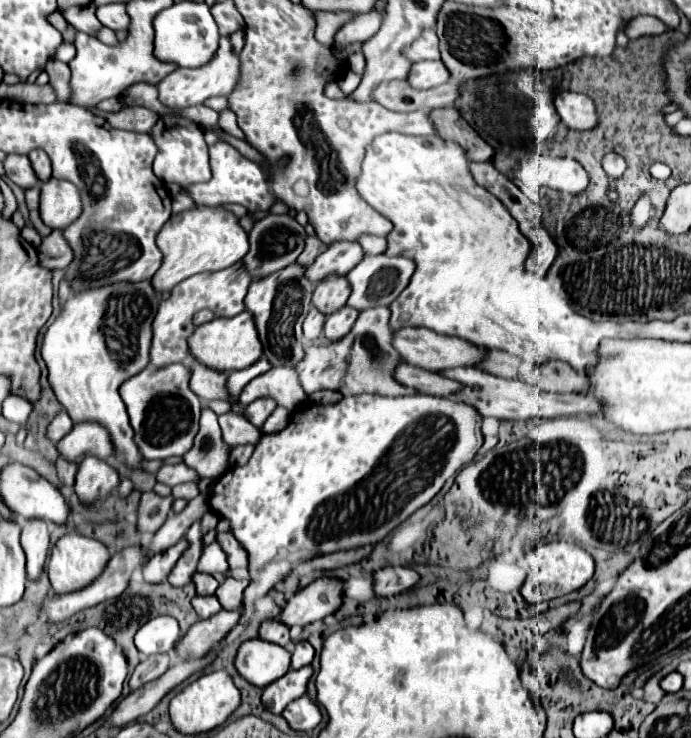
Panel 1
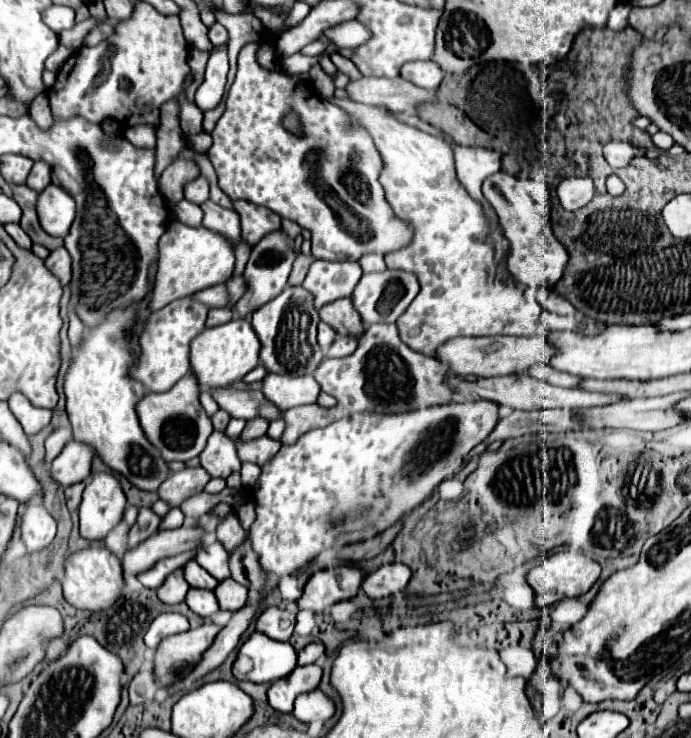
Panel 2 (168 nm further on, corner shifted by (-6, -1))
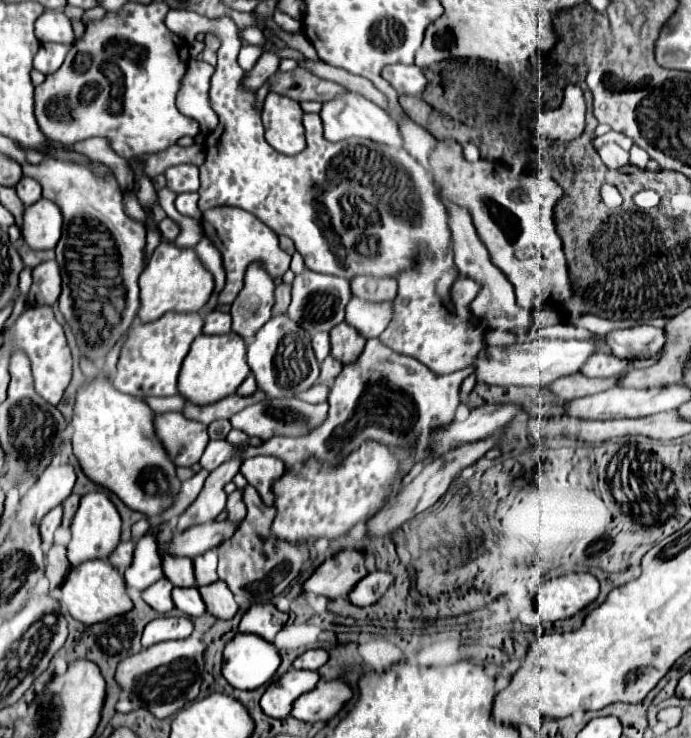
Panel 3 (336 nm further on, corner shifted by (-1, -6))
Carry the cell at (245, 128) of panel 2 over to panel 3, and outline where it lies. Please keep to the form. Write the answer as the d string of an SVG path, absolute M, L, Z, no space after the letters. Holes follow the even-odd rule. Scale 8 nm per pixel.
M169 10L165 24L177 36L191 44L198 33L215 32L221 38L219 62L209 88L209 104L219 116L219 126L211 132L207 144L205 164L199 168L201 172L201 188L199 188L199 208L201 212L217 206L237 206L251 214L255 214L263 224L273 228L279 236L287 236L293 240L295 250L303 256L305 266L313 272L341 276L351 280L359 274L379 276L379 278L395 278L397 272L413 268L417 254L443 256L451 248L451 230L449 230L449 214L441 200L439 188L427 170L413 162L409 154L397 154L397 150L373 144L371 140L345 140L345 142L329 142L323 136L323 124L317 113L304 113L306 148L295 156L285 156L273 150L265 136L261 114L253 106L255 92L245 92L241 78L243 70L237 64L237 54L241 42L237 38L237 28L229 18L209 20L191 10ZM351 146L363 148L363 164L353 160Z

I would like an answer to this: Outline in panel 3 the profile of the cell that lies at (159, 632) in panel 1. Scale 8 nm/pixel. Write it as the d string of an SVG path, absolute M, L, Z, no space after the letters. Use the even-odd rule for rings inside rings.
M157 618L149 622L143 630L143 648L149 648L165 640L189 638L193 632L193 622L189 618Z

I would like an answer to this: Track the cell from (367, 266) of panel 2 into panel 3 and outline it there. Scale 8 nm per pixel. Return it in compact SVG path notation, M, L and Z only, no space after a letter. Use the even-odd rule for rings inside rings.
M357 276L351 280L353 296L367 302L387 302L397 294L397 282L391 278L373 278L373 276Z

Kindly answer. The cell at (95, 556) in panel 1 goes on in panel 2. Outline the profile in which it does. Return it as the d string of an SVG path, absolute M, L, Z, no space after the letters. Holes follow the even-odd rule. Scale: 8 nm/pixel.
M88 547L74 551L66 557L64 563L64 579L60 581L64 589L64 597L70 605L78 609L90 609L90 611L102 611L114 603L124 587L122 581L122 565L120 559L110 553L106 547Z

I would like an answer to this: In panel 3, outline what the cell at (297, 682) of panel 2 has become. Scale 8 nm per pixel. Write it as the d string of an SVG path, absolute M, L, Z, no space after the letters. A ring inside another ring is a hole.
M289 670L277 680L273 680L261 696L261 708L271 718L287 718L291 714L293 702L313 690L319 682L319 674L311 670Z

